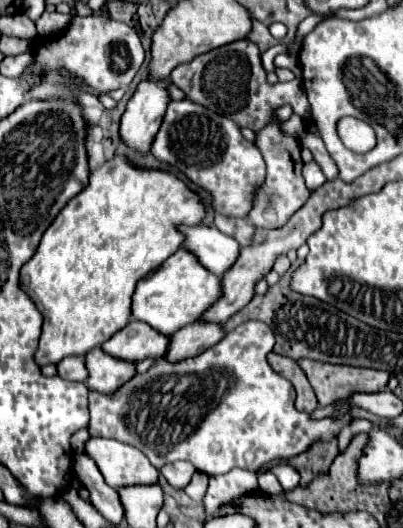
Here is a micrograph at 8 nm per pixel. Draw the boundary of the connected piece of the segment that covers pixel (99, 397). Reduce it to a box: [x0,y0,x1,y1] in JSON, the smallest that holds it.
[89,320,351,476]

